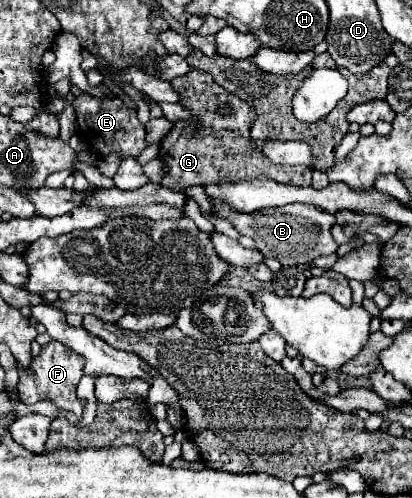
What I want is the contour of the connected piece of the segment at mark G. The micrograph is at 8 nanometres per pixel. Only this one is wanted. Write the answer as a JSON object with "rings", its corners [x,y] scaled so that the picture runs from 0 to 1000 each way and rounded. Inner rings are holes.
{"rings":[[[466,141],[456,153],[432,153],[417,161],[417,177],[437,189],[437,209],[466,225],[466,241],[432,241],[422,257],[408,265],[408,273],[388,289],[388,321],[408,337],[393,353],[393,369],[417,382],[442,382],[461,373],[524,369],[541,357],[573,361],[592,349],[650,349],[680,345],[684,365],[694,369],[733,369],[752,373],[757,341],[723,333],[670,333],[648,315],[636,313],[612,289],[607,289],[607,245],[617,237],[617,217],[607,217],[597,205],[578,201],[573,193],[544,185],[519,163],[505,145]],[[553,205],[563,217],[563,229],[534,233],[529,209]]]}

